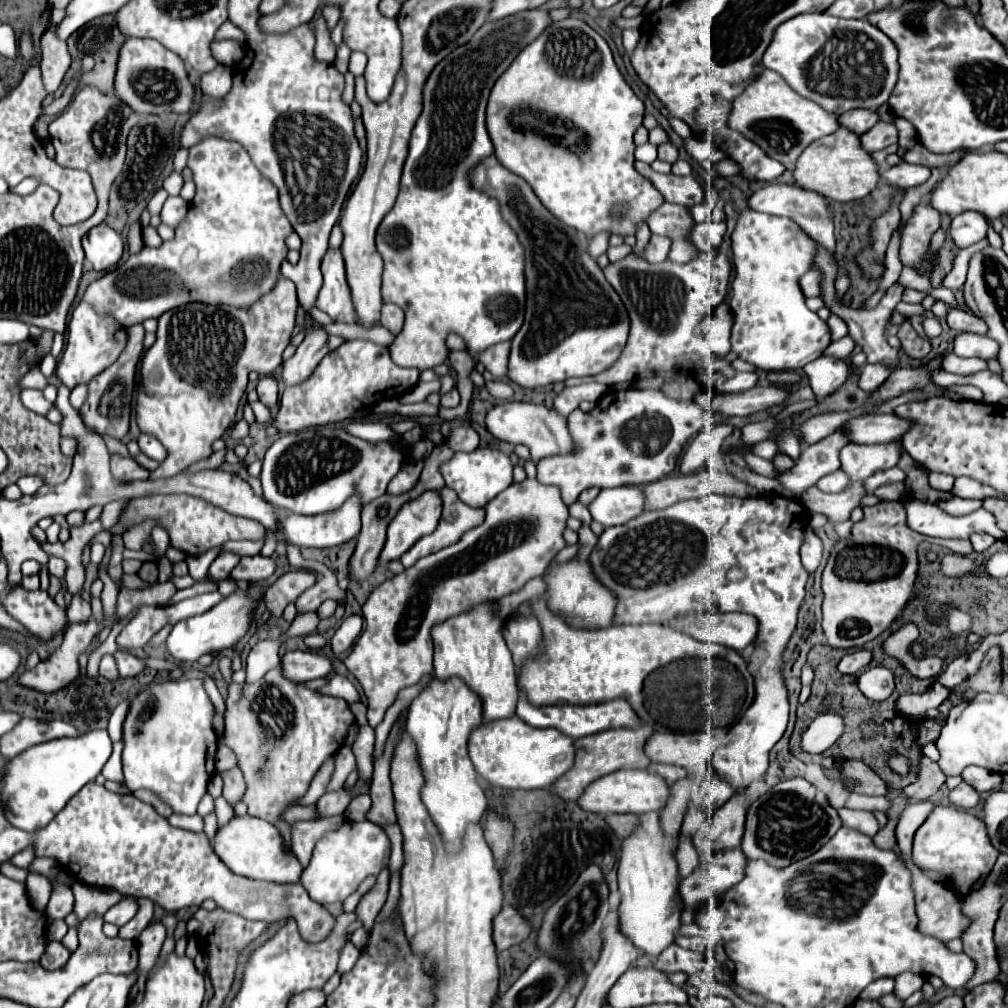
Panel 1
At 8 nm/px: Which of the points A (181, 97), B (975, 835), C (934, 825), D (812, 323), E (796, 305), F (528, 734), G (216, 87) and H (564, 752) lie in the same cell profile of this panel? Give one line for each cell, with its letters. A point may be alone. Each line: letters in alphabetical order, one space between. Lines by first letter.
A
B C
D E
F H
G

